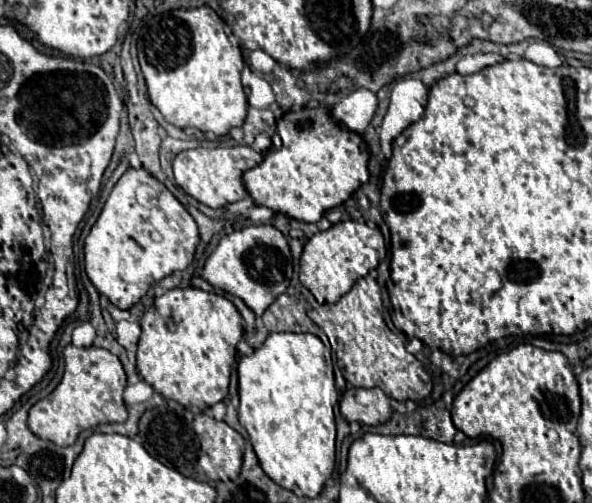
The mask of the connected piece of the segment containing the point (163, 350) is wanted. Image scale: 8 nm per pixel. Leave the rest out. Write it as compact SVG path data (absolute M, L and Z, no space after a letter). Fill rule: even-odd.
M185 287L185 289L171 289L167 291L163 297L155 299L153 303L153 313L145 313L143 319L141 319L141 339L139 339L139 349L137 349L137 369L139 369L139 375L157 391L161 393L165 399L175 399L179 401L181 405L185 407L199 407L199 409L207 409L219 401L223 401L227 397L227 391L229 391L229 373L231 373L231 365L236 362L237 344L243 337L243 325L241 325L241 315L237 311L237 307L223 295L217 295L213 291L201 291L197 287Z

